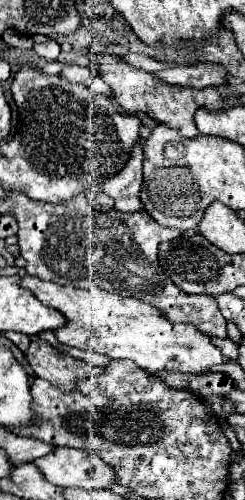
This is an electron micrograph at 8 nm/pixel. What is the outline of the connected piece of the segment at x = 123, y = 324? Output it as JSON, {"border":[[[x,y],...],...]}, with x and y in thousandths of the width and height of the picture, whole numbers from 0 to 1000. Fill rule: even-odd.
{"border":[[[106,548],[82,568],[139,584],[163,604],[261,628],[269,648],[220,660],[245,688],[384,700],[465,720],[522,716],[555,724],[580,740],[620,748],[661,740],[824,748],[849,744],[857,732],[922,724],[906,704],[792,648],[694,644],[678,632],[653,632],[653,620],[612,612],[604,604],[555,596],[498,596],[465,584],[433,584],[408,576],[253,572],[229,564],[163,560],[122,548]]]}

